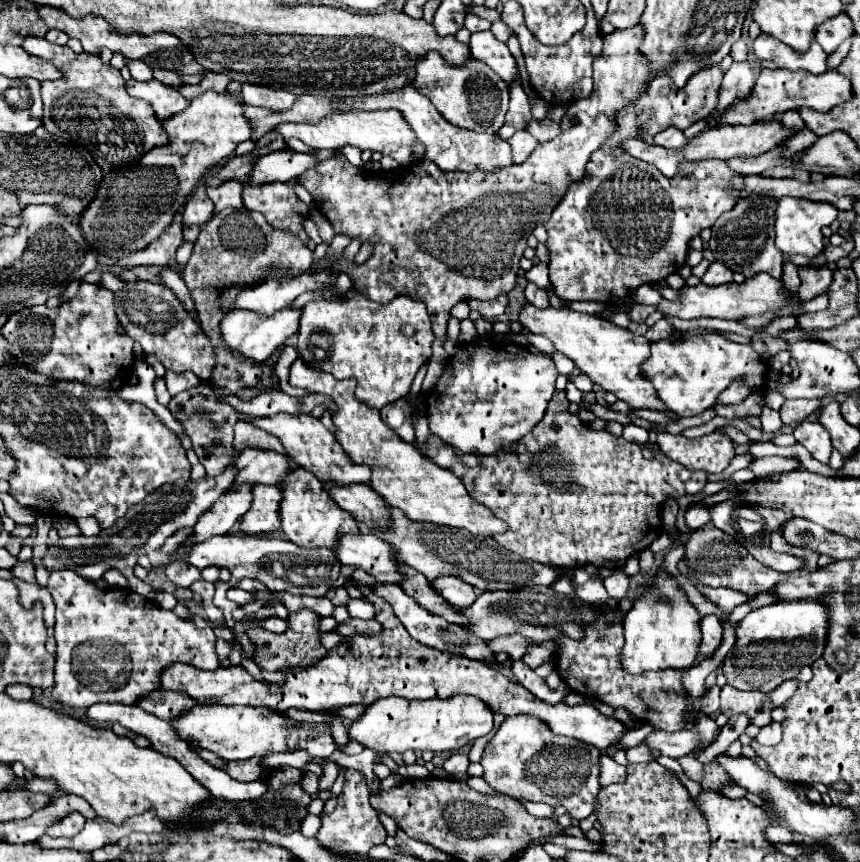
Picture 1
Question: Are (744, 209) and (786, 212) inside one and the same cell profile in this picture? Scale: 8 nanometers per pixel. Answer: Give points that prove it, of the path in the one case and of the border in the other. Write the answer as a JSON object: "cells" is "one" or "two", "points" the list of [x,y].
{"cells":"two","points":[[778,199],[774,225],[776,237],[774,239],[777,248],[787,256]]}

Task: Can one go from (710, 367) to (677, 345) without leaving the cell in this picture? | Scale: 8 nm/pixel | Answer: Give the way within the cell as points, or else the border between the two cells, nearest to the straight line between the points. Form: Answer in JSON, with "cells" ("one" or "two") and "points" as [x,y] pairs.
{"cells":"one","points":[[697,357]]}

